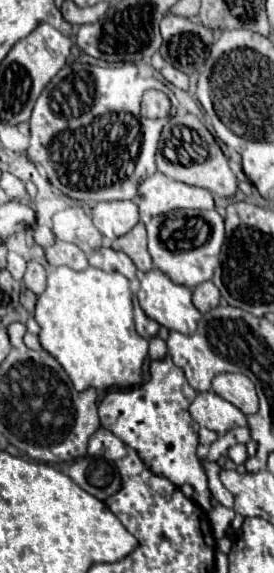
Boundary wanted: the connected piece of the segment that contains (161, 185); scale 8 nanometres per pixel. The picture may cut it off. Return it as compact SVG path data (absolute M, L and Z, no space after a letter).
M155 172L137 190L135 204L139 212L149 216L159 216L169 210L177 208L197 208L197 210L211 210L213 196L209 190L187 186L183 182L171 180L161 172Z

